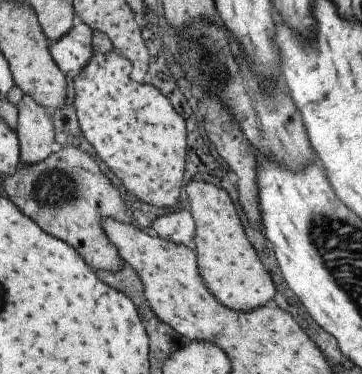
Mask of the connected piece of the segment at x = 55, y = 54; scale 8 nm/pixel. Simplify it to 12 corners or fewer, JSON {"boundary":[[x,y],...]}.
{"boundary":[[75,21],[51,42],[51,59],[66,75],[92,56],[93,30]]}

